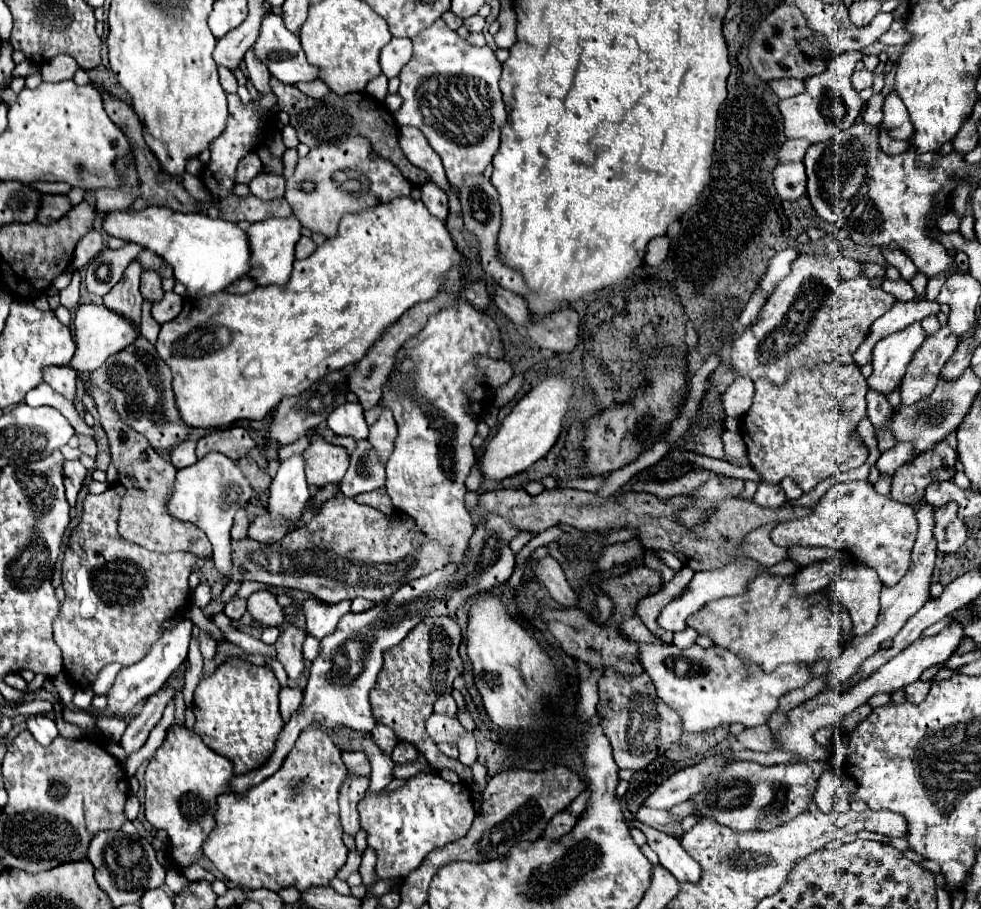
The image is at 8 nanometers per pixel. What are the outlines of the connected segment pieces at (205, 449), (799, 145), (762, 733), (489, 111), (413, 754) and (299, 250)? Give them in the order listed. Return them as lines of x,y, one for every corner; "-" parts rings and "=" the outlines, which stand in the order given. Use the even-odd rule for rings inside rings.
230,427
224,431
214,431
210,435
204,435
198,441
196,455
204,457
210,451
218,451
218,453
224,453
226,457
232,459
232,453
234,453
234,461
238,461
254,447
256,447
256,443
244,427
=
788,139
788,141
782,145
780,153
778,153
780,163
782,163
782,161
792,161
792,159
802,161
804,155
806,155
806,149
808,149
808,147
810,147
810,143
804,141
804,139
794,139
794,141
=
760,725
756,729
744,729
738,737
736,737
746,749
752,749
752,751
764,751
764,753
770,753
770,751
776,751
776,743
774,743
774,737
770,735
770,731
766,731
766,725
=
438,19
428,29
420,31
416,37
412,37
414,43
414,55
412,59
402,67
400,71
400,89
398,95
404,99
402,107
394,113
396,123
416,127
424,133
430,147
440,155
442,165
446,169
446,177
452,187
460,189
464,185
464,179
470,175
480,175
490,165
494,153
500,145
500,129
506,123
506,111
502,93
498,89
502,65
496,59
496,53
484,45
476,47
462,39
454,29
450,29
442,19
=
400,741
396,745
396,749
392,751
392,755
394,755
394,761
396,763
408,763
408,761
414,761
418,757
418,751
416,751
416,747
412,743
=
300,237
296,247
296,259
306,259
316,251
316,243
310,237

